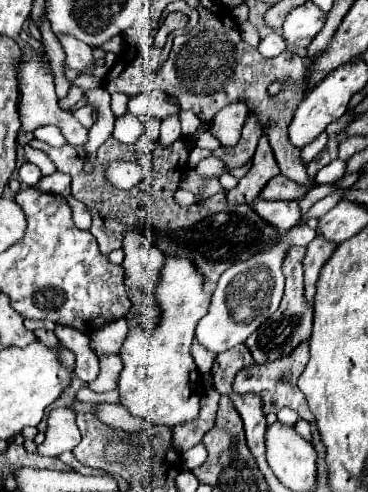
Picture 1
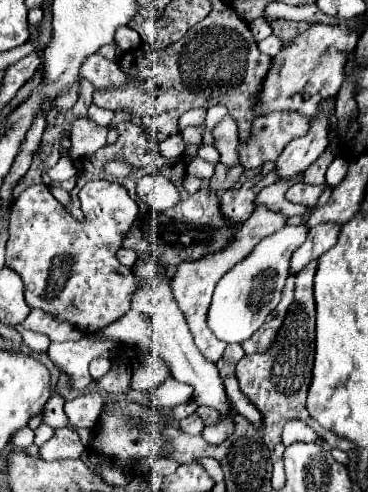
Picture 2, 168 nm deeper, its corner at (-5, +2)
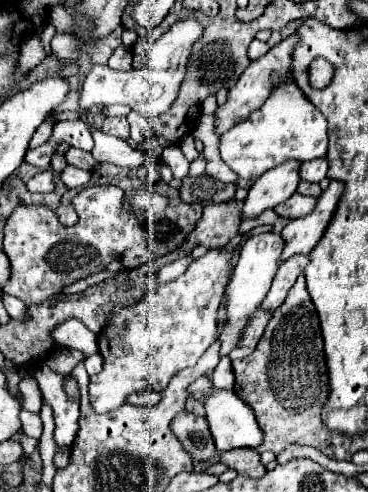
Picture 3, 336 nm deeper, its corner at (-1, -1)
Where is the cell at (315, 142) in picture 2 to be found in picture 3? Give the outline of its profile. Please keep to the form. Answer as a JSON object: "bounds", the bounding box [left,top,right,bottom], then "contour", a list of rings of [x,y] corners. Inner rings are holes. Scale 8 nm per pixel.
{"bounds":[243,160,301,218],"contour":[[[287,160],[287,164],[279,164],[279,168],[271,168],[271,172],[265,172],[259,180],[255,180],[245,198],[243,218],[259,216],[263,210],[285,202],[297,190],[301,180],[299,168],[301,164],[295,164],[295,160]]]}

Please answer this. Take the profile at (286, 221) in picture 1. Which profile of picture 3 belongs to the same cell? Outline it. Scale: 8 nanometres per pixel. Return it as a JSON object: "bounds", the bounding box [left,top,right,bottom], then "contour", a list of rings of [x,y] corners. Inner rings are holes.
{"bounds":[89,246,241,414],"contour":[[[235,246],[231,250],[225,250],[225,248],[209,250],[205,256],[193,260],[177,280],[159,286],[155,292],[149,292],[133,306],[113,312],[107,328],[97,338],[99,354],[103,356],[103,370],[89,378],[91,380],[89,402],[95,412],[103,414],[121,406],[131,392],[141,392],[141,390],[163,392],[179,370],[197,364],[197,360],[205,354],[211,342],[217,340],[217,310],[225,292],[225,284],[233,270],[231,260],[239,252],[241,252],[241,246]]]}

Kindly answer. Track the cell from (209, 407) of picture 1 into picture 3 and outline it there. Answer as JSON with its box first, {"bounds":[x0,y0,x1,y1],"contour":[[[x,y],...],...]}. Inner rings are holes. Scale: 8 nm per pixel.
{"bounds":[171,412,215,460],"contour":[[[179,412],[175,420],[171,422],[173,434],[181,440],[183,448],[199,460],[207,460],[209,456],[215,454],[215,444],[207,428],[207,420],[193,416],[189,412]]]}

